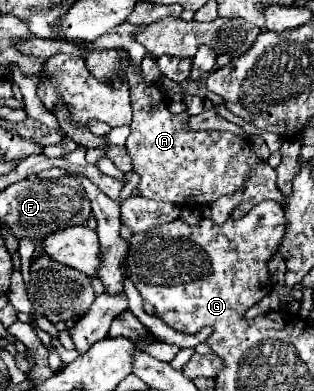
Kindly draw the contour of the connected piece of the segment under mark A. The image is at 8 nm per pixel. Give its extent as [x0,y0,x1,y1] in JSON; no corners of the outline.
[85,50,285,218]

